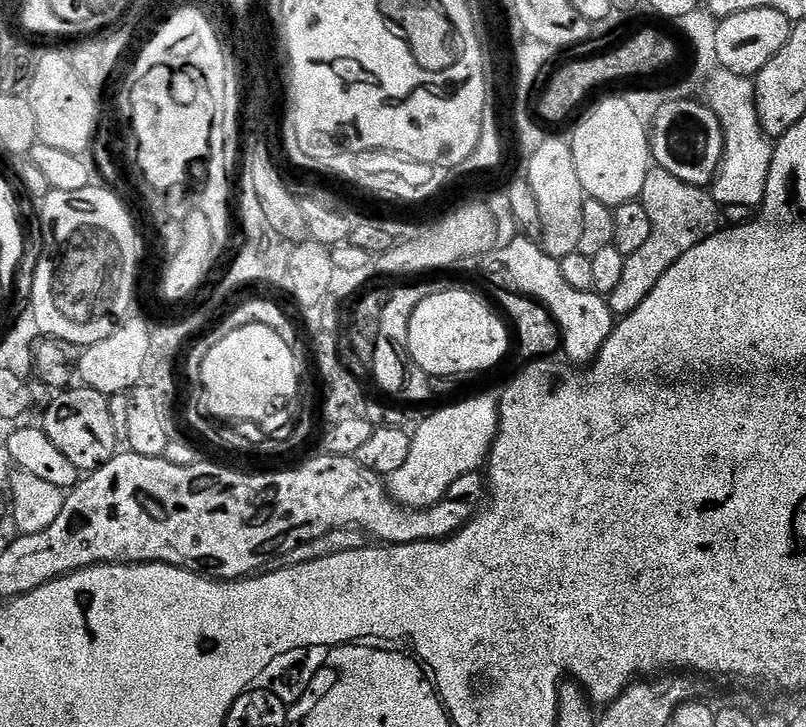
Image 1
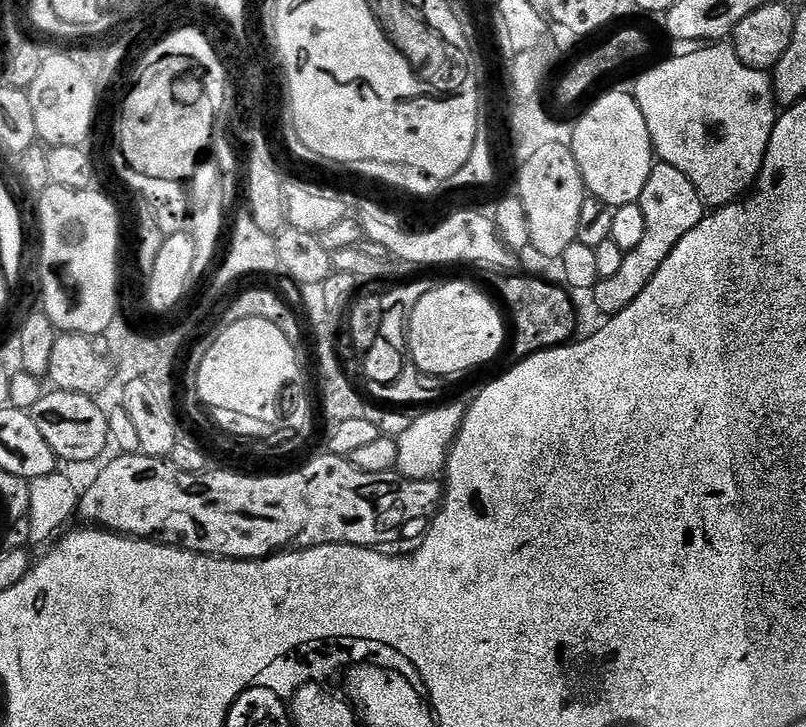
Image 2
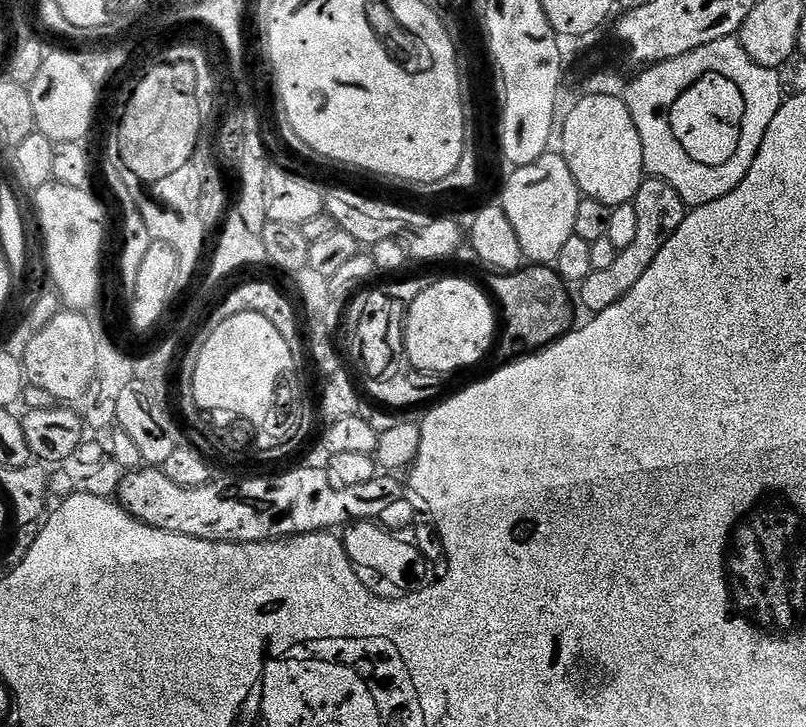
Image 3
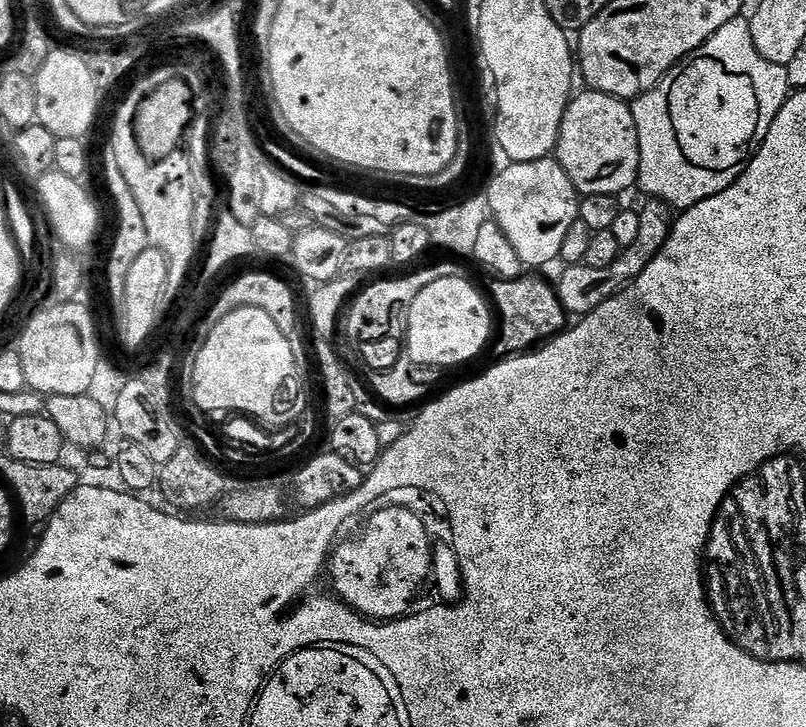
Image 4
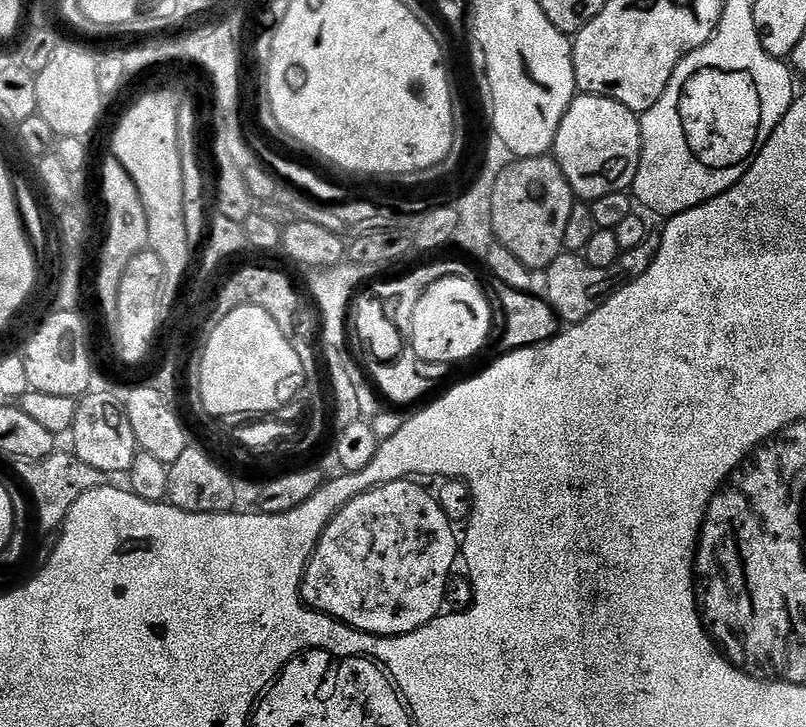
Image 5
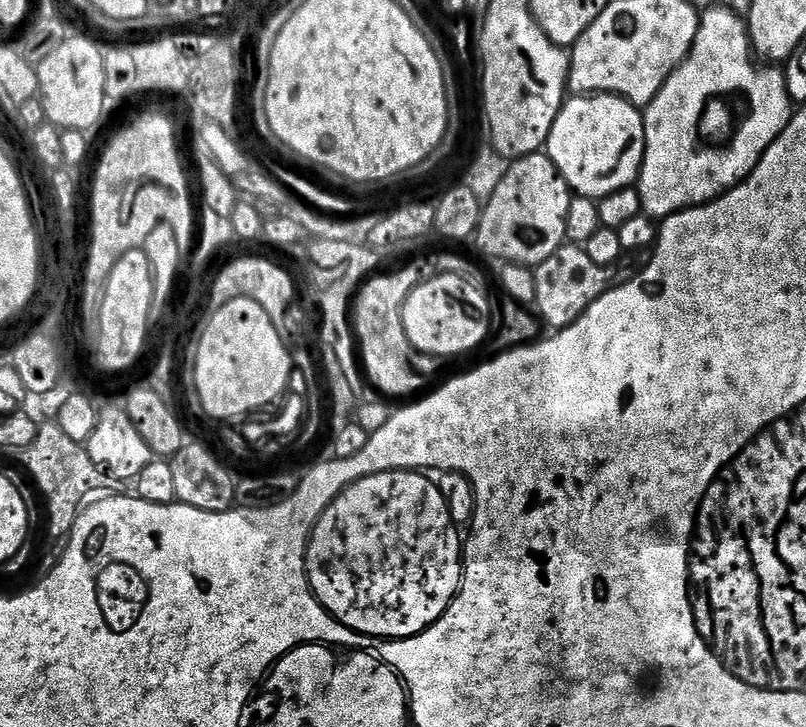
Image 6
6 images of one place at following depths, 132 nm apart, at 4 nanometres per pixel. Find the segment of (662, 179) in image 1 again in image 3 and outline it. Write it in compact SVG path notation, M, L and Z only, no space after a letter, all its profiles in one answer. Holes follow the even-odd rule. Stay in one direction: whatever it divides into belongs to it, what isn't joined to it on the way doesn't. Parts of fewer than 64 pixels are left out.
M645 179L634 203L638 214L638 238L634 238L634 242L630 242L630 246L617 255L614 266L610 266L610 270L592 272L590 278L586 278L578 286L579 303L581 300L589 308L589 313L595 314L614 306L636 285L638 278L642 278L642 274L650 270L652 259L665 240L676 233L678 226L682 226L686 215L686 205L678 190L674 190L674 186L670 186L664 180Z

